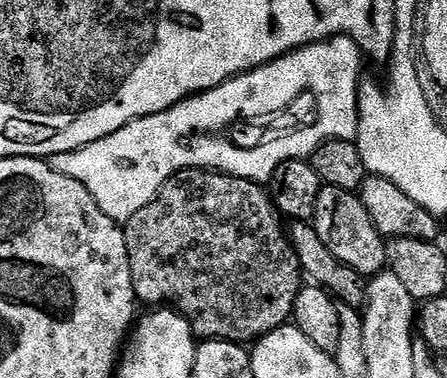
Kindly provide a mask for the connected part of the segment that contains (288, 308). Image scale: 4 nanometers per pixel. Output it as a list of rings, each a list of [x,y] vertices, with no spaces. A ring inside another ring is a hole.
[[[182,169],[180,173],[174,173],[161,187],[161,191],[137,215],[133,215],[122,226],[123,234],[127,240],[129,251],[129,271],[133,275],[133,291],[140,302],[143,301],[147,307],[170,307],[181,314],[189,323],[191,332],[196,338],[203,341],[238,341],[240,343],[251,343],[256,339],[264,337],[269,331],[288,324],[295,312],[295,300],[299,290],[305,284],[305,274],[299,265],[299,260],[289,236],[288,226],[285,218],[280,213],[270,192],[260,182],[250,181],[234,177],[228,173],[216,173],[210,169]]]

